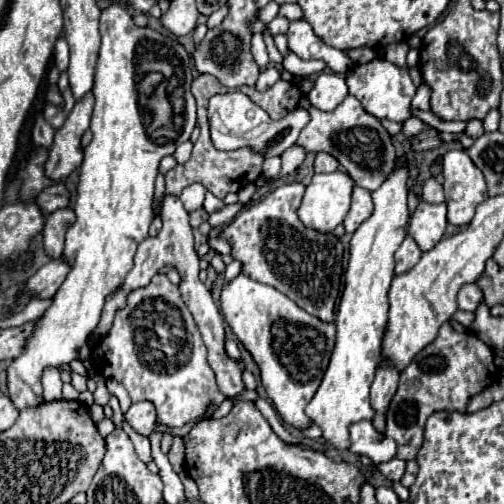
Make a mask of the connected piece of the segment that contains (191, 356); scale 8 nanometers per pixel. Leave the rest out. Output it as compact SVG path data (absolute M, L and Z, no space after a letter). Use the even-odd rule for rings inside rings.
M157 274L147 288L127 296L125 308L119 308L109 334L93 348L91 358L95 364L105 360L105 378L121 382L133 402L153 402L159 422L171 428L181 428L201 416L213 416L225 398L207 364L207 350L199 328L195 328L179 288L165 274ZM179 330L185 330L187 342L179 342Z

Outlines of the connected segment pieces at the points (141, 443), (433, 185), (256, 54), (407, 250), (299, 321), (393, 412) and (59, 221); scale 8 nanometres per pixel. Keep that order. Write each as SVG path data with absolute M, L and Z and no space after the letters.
M123 426L122 428L125 432L128 432L139 459L145 463L152 461L152 452L149 438L136 433L129 426Z
M429 178L429 180L423 184L421 198L423 198L425 202L431 202L431 204L443 202L443 200L445 200L445 196L443 196L443 186L441 186L435 178Z
M253 34L251 38L251 54L255 58L255 62L265 68L269 64L269 56L267 56L267 48L265 48L265 42L263 42L263 36L261 34Z
M407 234L405 240L401 242L401 246L395 252L395 274L401 274L401 272L407 272L409 268L413 268L419 262L421 254L423 254L421 248Z
M239 274L223 284L221 312L233 334L259 364L267 396L273 400L283 422L293 426L307 424L309 418L303 410L317 392L327 370L335 346L335 324L321 322L273 286L259 284L247 274Z
M449 322L443 324L437 338L427 344L427 348L423 348L423 352L419 352L415 360L411 360L411 364L401 372L399 388L385 414L385 432L397 442L397 458L415 458L415 452L419 452L423 444L425 422L433 412L467 412L469 400L499 380L501 370L495 366L495 354L491 346L487 346L483 340L473 344L471 336L471 332L455 332Z
M71 208L55 210L45 220L45 228L43 228L43 238L45 240L43 240L43 244L45 244L45 252L51 258L57 258L57 256L63 254L65 234L67 234L67 228L71 228L73 222L75 222L75 212Z

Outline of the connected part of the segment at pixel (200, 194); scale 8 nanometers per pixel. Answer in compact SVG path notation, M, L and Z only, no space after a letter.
M189 184L179 198L181 198L187 212L195 212L203 206L205 194L207 194L207 188L203 188L203 184Z

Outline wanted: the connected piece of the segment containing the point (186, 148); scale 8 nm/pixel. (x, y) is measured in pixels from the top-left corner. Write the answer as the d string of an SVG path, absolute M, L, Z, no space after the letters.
M190 140L177 146L173 154L174 158L177 160L177 163L184 164L185 162L187 162L187 160L189 160L189 158L191 157L192 149L193 143Z

